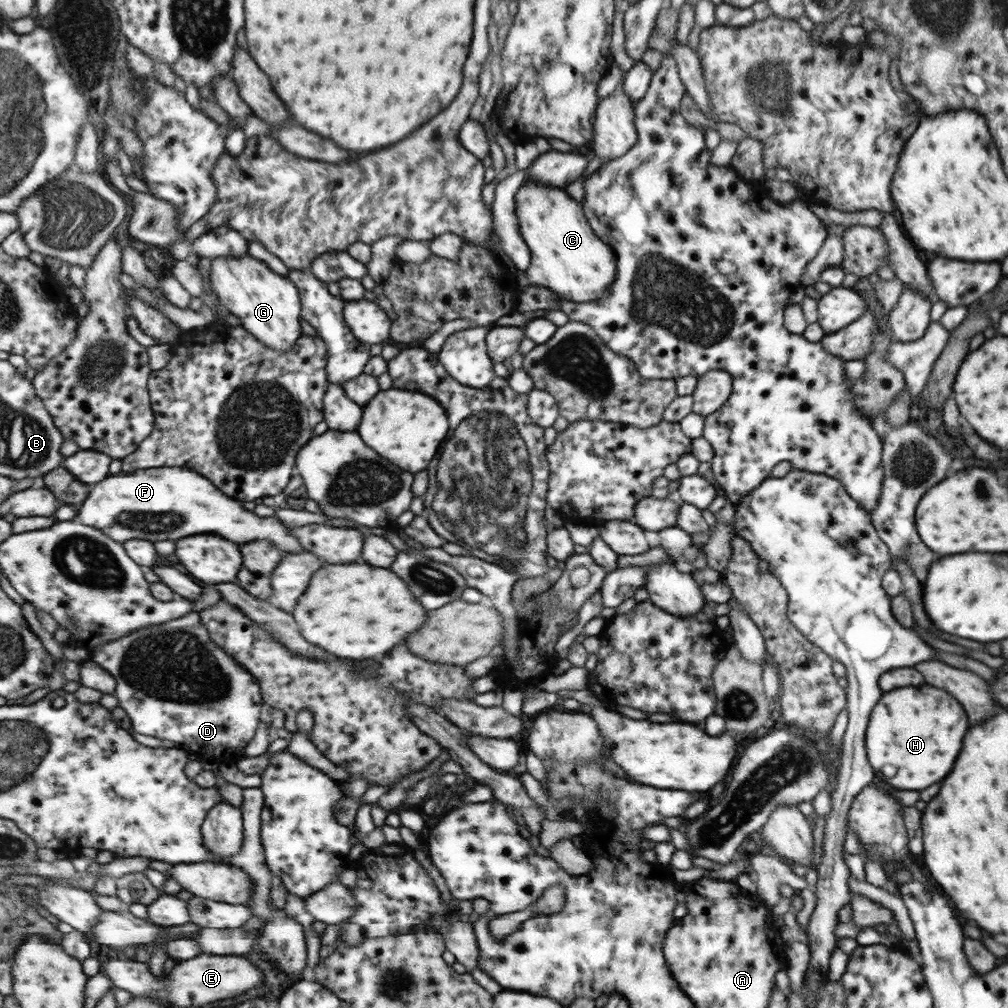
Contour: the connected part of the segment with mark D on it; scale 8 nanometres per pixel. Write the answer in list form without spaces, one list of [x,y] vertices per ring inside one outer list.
[[[194,612],[190,616],[184,616],[180,620],[174,620],[170,624],[147,626],[146,628],[131,632],[124,638],[111,640],[95,648],[91,659],[98,662],[102,668],[108,670],[119,681],[117,691],[114,695],[119,699],[120,706],[126,710],[129,718],[132,720],[132,728],[135,731],[140,734],[155,736],[162,740],[171,740],[178,748],[187,750],[190,753],[200,752],[200,754],[216,754],[216,756],[222,756],[222,754],[244,754],[246,748],[248,748],[248,744],[256,738],[258,728],[260,728],[260,724],[265,719],[264,708],[266,708],[266,702],[261,682],[248,668],[245,668],[229,652],[226,652],[225,648],[220,648],[212,640],[212,636],[208,632],[208,626],[204,626],[202,616],[198,612]]]

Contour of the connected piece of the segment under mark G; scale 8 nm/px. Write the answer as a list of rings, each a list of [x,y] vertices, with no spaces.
[[[250,254],[212,260],[204,256],[198,267],[204,278],[211,280],[225,306],[243,321],[243,328],[270,348],[290,350],[305,335],[302,330],[305,307],[301,289],[289,276],[276,272],[266,261]]]

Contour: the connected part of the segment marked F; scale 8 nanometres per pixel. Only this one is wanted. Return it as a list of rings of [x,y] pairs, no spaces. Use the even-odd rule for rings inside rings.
[[[162,467],[143,468],[136,472],[120,472],[110,475],[108,480],[100,482],[94,486],[92,496],[88,502],[82,506],[80,516],[76,518],[80,524],[90,524],[96,528],[102,528],[108,536],[112,536],[118,542],[128,542],[132,538],[144,538],[152,542],[160,540],[180,540],[188,538],[192,534],[220,534],[226,536],[228,540],[234,540],[238,544],[242,542],[254,542],[254,540],[272,540],[278,548],[288,554],[298,554],[306,552],[301,541],[298,540],[290,529],[276,515],[273,517],[262,517],[255,514],[243,501],[227,495],[210,477],[202,473],[194,472],[186,467]]]

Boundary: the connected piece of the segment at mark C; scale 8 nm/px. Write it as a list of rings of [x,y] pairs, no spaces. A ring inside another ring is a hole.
[[[524,182],[516,193],[516,214],[520,232],[531,252],[531,263],[526,273],[530,282],[549,288],[562,299],[572,302],[592,302],[604,298],[617,278],[617,255],[610,245],[601,239],[589,226],[584,205],[576,202],[561,188],[538,185],[537,182]]]

